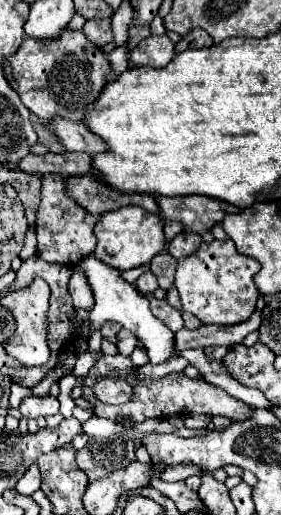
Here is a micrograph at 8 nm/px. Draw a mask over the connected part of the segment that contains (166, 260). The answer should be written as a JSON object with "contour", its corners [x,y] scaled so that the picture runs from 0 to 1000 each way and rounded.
{"contour":[[[584,483],[577,491],[562,491],[541,507],[534,507],[534,522],[541,530],[562,538],[562,550],[584,565],[598,565],[612,557],[612,546],[619,546],[619,526],[626,526],[626,515],[633,507],[612,503],[612,495]]]}

